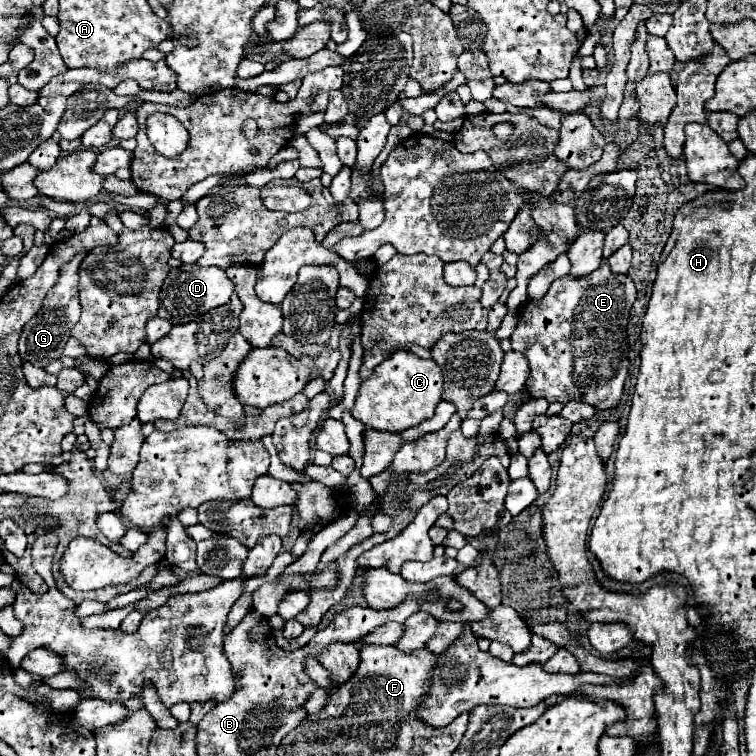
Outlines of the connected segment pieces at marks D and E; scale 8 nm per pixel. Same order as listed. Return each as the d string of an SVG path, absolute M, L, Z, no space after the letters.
M182 264L180 268L170 270L170 274L166 276L166 282L160 294L158 316L168 320L170 324L188 324L196 316L206 314L208 310L226 304L232 292L234 292L234 284L222 268L216 268L216 266L202 268L198 264Z
M606 260L602 266L590 274L590 278L560 278L554 282L546 294L546 298L534 302L526 302L520 308L520 318L514 334L510 336L512 350L526 354L530 362L530 376L526 380L526 390L532 398L546 398L548 402L568 404L572 400L594 406L596 410L616 408L624 380L628 376L628 338L626 326L630 308L636 300L634 282L624 274L612 274Z

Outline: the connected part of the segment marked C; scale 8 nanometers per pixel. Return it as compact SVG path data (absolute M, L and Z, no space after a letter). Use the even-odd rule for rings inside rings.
M396 350L390 358L376 366L374 374L360 384L352 416L374 430L406 430L434 416L434 408L442 396L442 374L438 364L418 358L410 350Z

